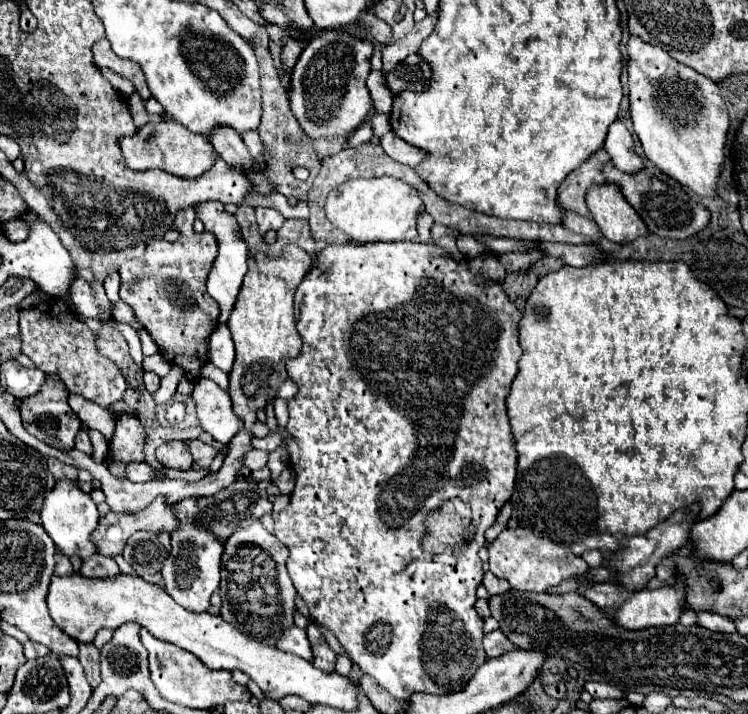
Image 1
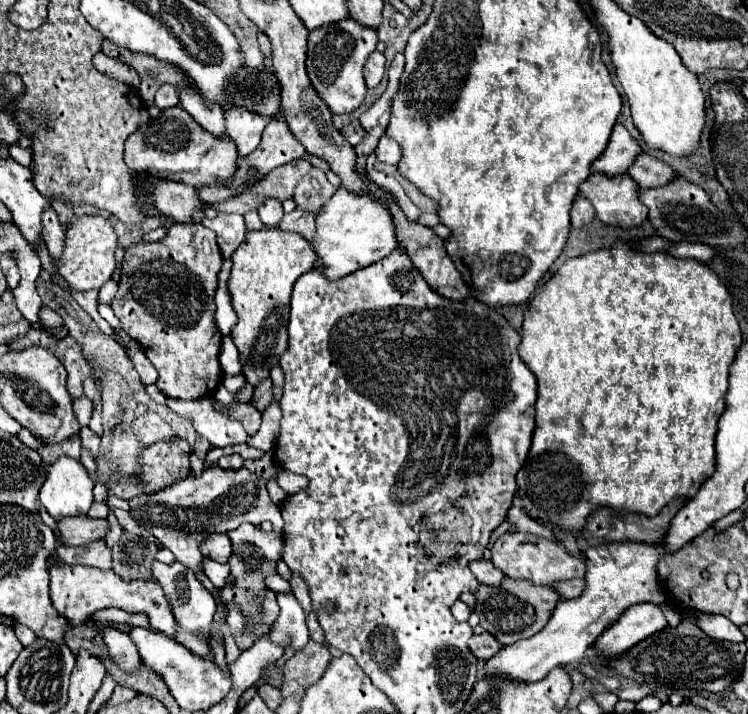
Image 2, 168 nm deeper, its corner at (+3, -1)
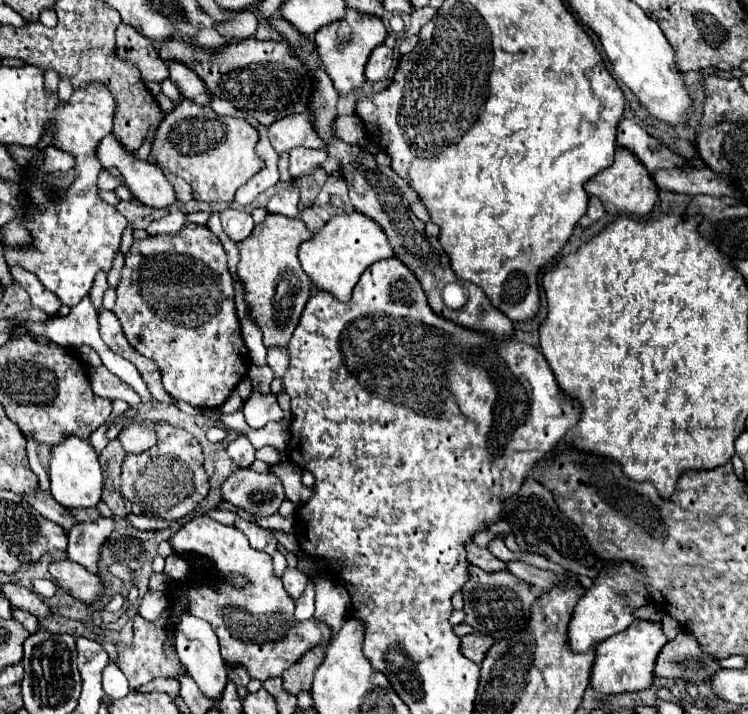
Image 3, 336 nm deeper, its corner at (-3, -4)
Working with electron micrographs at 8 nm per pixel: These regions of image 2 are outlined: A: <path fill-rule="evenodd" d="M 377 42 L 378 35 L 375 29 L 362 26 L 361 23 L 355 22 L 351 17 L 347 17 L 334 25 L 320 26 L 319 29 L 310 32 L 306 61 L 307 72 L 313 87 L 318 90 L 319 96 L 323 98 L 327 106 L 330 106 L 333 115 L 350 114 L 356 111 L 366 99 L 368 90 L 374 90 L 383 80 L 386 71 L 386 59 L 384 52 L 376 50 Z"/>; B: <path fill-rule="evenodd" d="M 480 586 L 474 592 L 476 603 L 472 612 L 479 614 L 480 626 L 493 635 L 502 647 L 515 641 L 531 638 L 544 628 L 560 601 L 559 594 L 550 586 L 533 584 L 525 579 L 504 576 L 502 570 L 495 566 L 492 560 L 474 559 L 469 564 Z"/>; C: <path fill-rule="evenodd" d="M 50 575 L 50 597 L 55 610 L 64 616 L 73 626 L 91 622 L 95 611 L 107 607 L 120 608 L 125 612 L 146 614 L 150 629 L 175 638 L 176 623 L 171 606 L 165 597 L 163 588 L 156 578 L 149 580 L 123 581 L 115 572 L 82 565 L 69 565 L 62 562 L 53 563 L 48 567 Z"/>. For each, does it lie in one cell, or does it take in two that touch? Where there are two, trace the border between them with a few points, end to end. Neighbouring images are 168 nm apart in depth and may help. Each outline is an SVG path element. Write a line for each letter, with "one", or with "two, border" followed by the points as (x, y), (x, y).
A: two, border (375, 48), (362, 65), (364, 83), (368, 89)
B: two, border (504, 576), (498, 586), (487, 583), (480, 584)
C: one

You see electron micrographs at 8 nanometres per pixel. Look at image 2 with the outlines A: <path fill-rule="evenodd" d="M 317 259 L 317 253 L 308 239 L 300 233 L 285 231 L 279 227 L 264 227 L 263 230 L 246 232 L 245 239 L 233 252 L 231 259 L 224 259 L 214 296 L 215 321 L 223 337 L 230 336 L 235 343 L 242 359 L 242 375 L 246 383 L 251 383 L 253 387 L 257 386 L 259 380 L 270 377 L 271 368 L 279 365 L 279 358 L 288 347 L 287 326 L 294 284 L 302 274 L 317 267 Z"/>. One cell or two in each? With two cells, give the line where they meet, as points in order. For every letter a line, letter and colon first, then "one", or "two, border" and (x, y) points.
A: two, border (231, 259), (227, 288), (230, 296), (230, 305), (236, 316), (236, 323), (230, 335)

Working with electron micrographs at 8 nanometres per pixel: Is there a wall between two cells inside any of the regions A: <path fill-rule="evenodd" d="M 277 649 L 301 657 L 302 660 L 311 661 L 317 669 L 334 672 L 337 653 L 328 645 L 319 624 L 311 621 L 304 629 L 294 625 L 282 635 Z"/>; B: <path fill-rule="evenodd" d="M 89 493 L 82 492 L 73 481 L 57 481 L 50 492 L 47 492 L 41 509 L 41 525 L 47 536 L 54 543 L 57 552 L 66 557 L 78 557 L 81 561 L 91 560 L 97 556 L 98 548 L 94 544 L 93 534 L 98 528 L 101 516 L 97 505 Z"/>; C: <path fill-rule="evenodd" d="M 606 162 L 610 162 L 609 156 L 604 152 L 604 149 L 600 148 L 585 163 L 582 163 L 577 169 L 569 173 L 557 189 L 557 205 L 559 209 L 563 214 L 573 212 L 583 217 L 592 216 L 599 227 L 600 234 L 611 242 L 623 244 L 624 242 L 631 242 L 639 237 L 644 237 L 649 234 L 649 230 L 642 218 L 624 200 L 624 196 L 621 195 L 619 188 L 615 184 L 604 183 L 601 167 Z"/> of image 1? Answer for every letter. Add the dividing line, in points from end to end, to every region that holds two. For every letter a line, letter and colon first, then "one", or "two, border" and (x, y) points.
A: two, border (305, 629), (312, 651), (311, 661)
B: one
C: two, border (603, 183), (594, 184), (585, 192), (586, 206), (590, 214)

